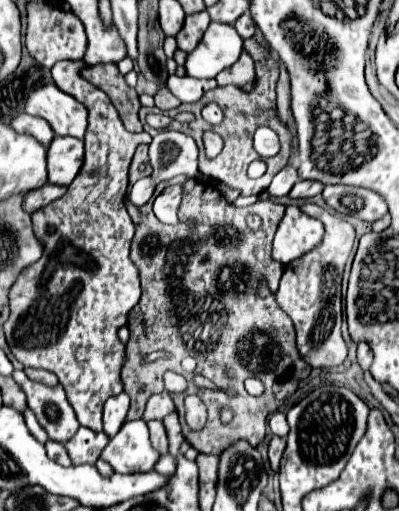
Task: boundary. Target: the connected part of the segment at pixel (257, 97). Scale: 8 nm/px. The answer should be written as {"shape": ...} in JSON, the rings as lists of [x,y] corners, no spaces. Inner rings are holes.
{"shape":[[[249,38],[249,40],[245,40],[243,44],[245,44],[243,48],[245,48],[245,50],[249,52],[249,56],[255,60],[255,68],[257,68],[257,88],[255,88],[251,94],[245,94],[245,92],[243,92],[241,88],[237,88],[237,86],[217,86],[215,90],[209,90],[199,102],[187,104],[187,112],[193,112],[193,114],[197,116],[197,120],[191,122],[191,124],[185,124],[185,128],[183,128],[183,124],[179,124],[179,130],[185,130],[189,136],[195,138],[195,142],[197,142],[197,146],[199,146],[199,152],[201,152],[199,170],[205,172],[207,178],[217,180],[217,182],[221,182],[221,184],[225,184],[225,186],[231,186],[231,188],[235,188],[235,190],[239,190],[239,192],[263,192],[263,190],[267,190],[267,186],[271,184],[271,178],[273,178],[273,176],[287,164],[287,160],[289,160],[291,132],[289,132],[287,126],[283,126],[283,124],[279,122],[279,118],[277,118],[277,108],[275,108],[275,84],[277,84],[277,78],[279,78],[279,60],[277,60],[277,56],[275,56],[273,52],[269,52],[267,48],[263,48],[255,38]],[[209,102],[219,104],[219,106],[223,108],[223,112],[225,112],[225,118],[223,118],[223,122],[221,122],[219,126],[209,126],[209,124],[201,118],[201,108],[203,108],[205,104],[209,104]],[[263,124],[269,126],[269,128],[273,128],[273,130],[277,132],[277,136],[279,136],[279,140],[281,140],[281,150],[279,150],[277,156],[267,158],[267,172],[265,172],[259,180],[251,180],[251,178],[247,176],[247,166],[249,166],[253,160],[257,160],[257,152],[253,150],[253,132],[255,132],[259,126],[263,126]],[[209,128],[215,130],[215,132],[223,138],[223,142],[225,142],[223,152],[221,152],[219,156],[215,156],[215,158],[207,158],[205,152],[203,152],[201,134],[203,134],[205,130],[209,130]]]}

